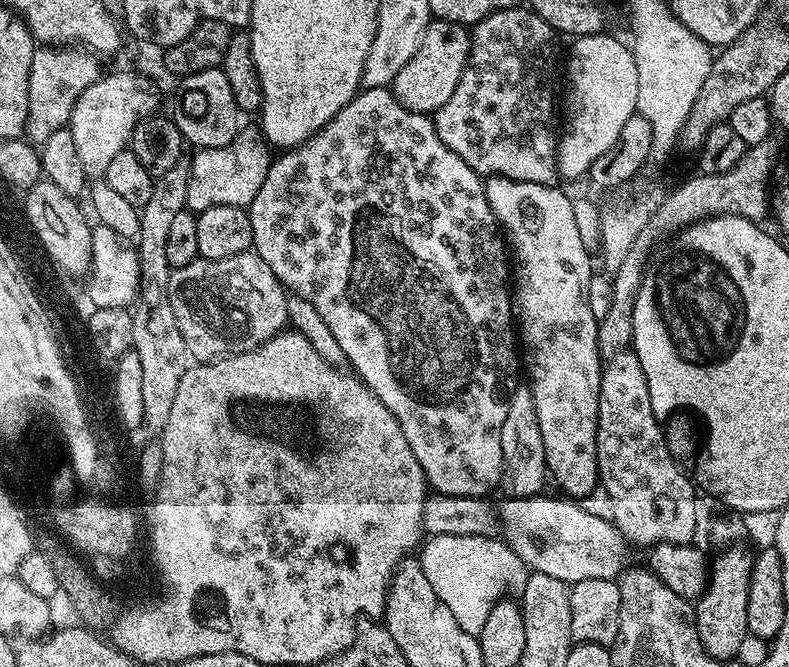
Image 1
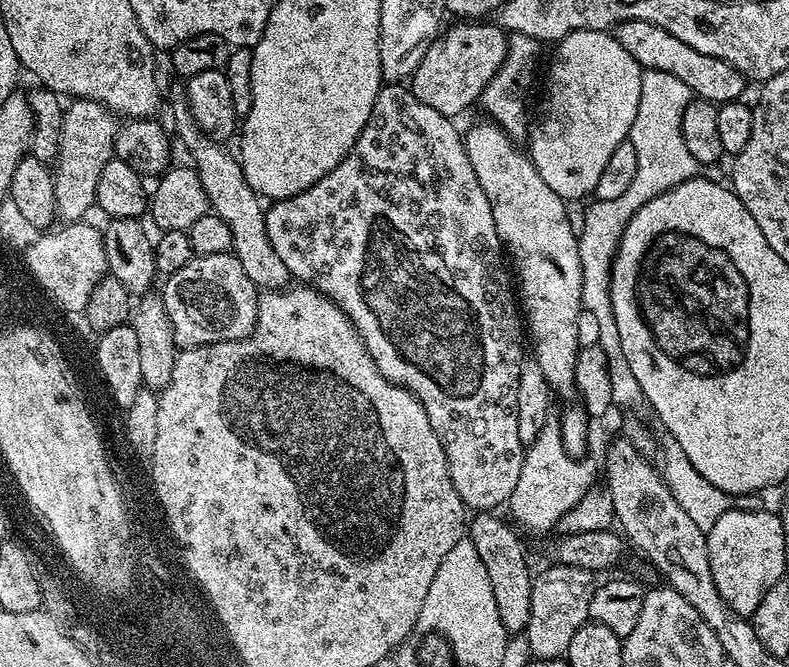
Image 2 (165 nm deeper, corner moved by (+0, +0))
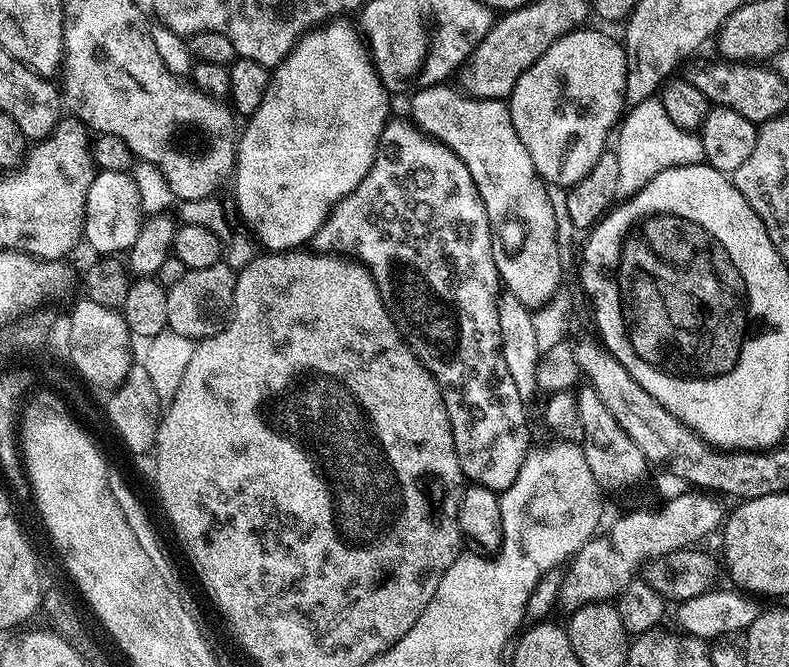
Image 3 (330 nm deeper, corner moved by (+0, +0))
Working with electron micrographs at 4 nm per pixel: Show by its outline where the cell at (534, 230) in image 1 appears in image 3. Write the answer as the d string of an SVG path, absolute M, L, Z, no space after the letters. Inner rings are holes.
M447 83L431 84L429 88L413 91L411 119L421 131L435 136L451 152L458 154L466 170L470 170L470 178L474 178L474 186L478 186L478 194L486 206L486 218L492 231L494 266L498 266L500 283L507 294L518 298L528 309L537 310L561 291L560 275L564 272L564 264L560 261L562 251L556 241L554 206L550 206L548 185L538 170L534 170L534 161L530 159L526 146L522 146L518 130L514 130L510 110L504 100L480 100L455 87L448 87Z

